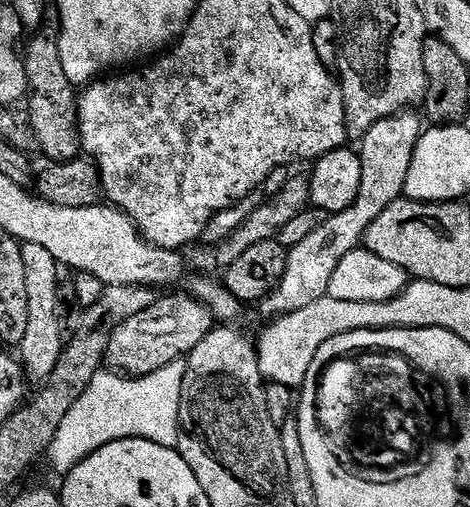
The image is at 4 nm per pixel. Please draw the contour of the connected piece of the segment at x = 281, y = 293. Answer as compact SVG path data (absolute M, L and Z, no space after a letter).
M404 112L373 124L373 128L369 128L369 132L363 135L363 150L358 151L363 175L357 200L340 214L330 215L327 222L317 228L317 232L312 232L306 240L301 240L301 244L287 251L285 276L281 276L279 287L261 303L261 309L271 314L267 316L297 312L297 308L305 308L313 304L313 300L327 297L329 280L333 280L333 271L337 269L337 264L341 264L341 260L345 260L349 252L360 249L369 224L373 224L373 220L377 220L377 216L381 216L385 208L404 197L405 176L409 176L409 164L413 164L413 152L424 129L424 123L419 123L415 112Z

